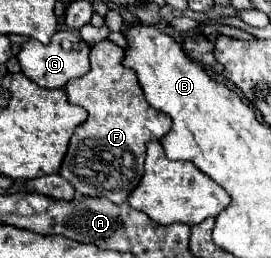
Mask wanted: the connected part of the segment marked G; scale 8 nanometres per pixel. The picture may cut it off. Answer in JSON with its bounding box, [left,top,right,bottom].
[17,30,89,88]

